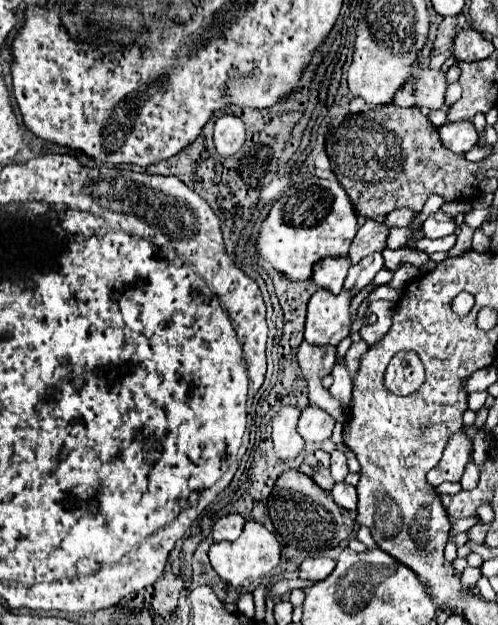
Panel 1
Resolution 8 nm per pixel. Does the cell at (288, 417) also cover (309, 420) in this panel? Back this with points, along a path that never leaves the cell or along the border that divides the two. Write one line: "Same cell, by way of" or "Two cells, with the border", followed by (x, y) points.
Two cells, with the border (301, 410), (301, 415), (297, 424), (297, 432), (300, 434), (300, 437), (304, 439), (305, 442)

